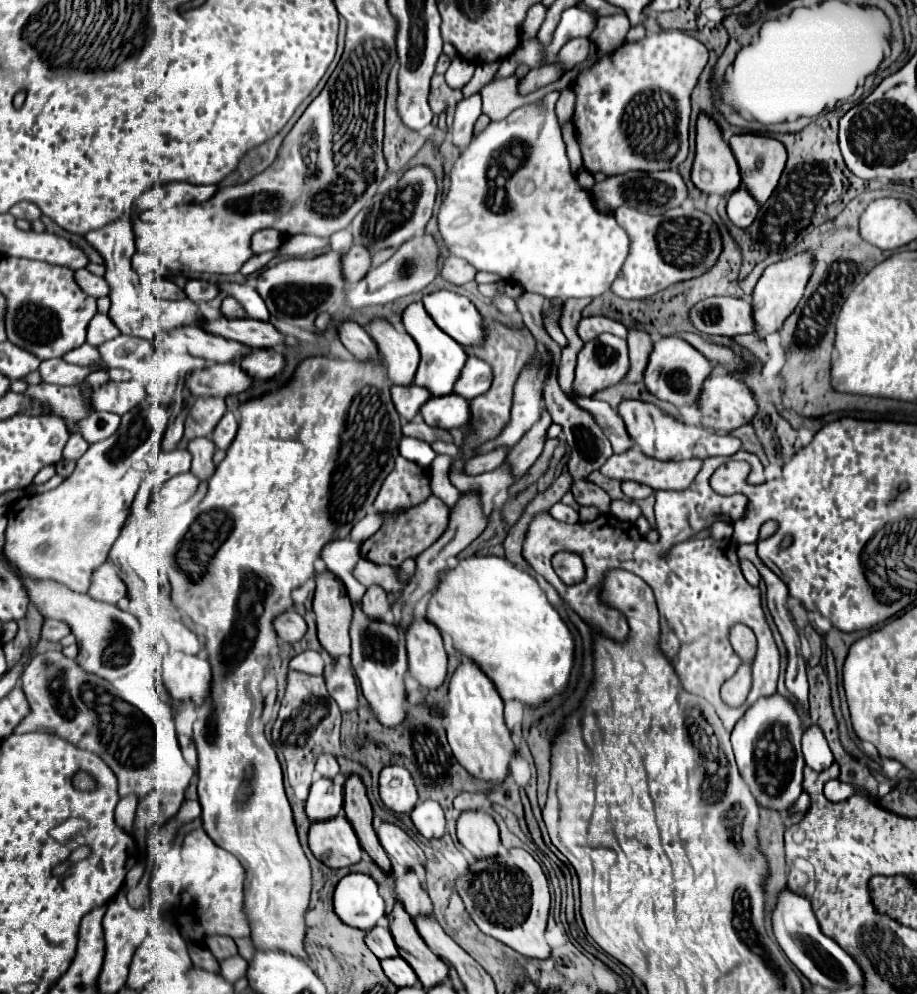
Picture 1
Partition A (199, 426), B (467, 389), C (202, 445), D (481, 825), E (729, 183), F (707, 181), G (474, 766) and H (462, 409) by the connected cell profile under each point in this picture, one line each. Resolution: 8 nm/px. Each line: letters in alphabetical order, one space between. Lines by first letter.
A
B
C
D
E F
G
H

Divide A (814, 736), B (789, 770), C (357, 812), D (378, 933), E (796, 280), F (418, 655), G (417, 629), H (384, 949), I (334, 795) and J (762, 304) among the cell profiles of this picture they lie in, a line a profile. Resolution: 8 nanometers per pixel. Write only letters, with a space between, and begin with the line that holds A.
A
B
C
D H
E J
F G
I

